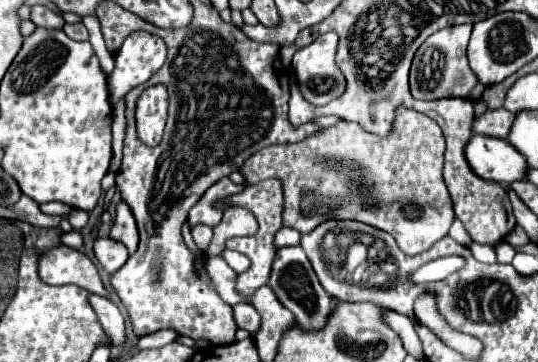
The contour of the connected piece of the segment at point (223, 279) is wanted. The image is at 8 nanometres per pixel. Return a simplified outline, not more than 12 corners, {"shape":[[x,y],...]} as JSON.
{"shape":[[208,258],[208,278],[230,306],[236,292],[236,272],[222,258]]}

